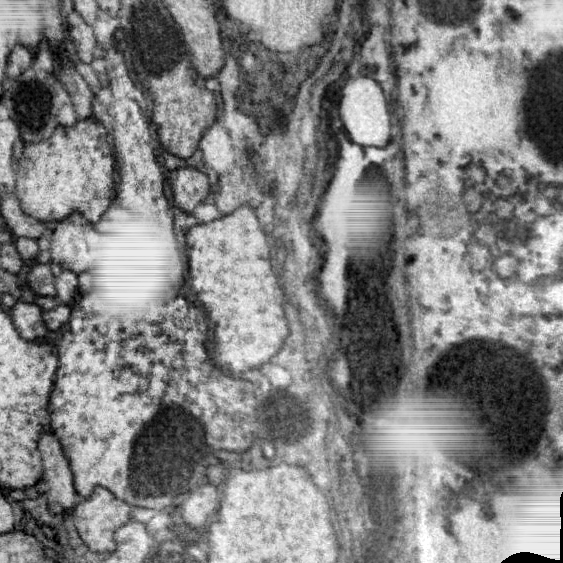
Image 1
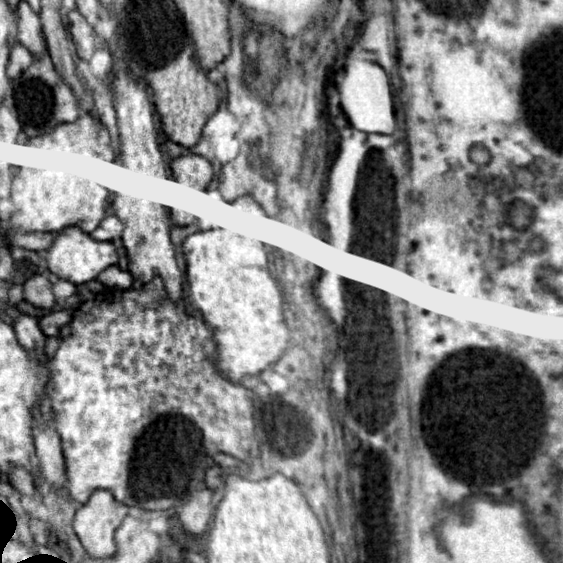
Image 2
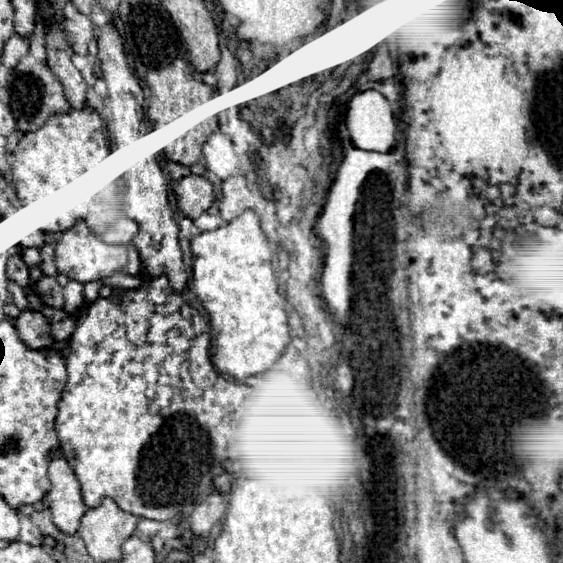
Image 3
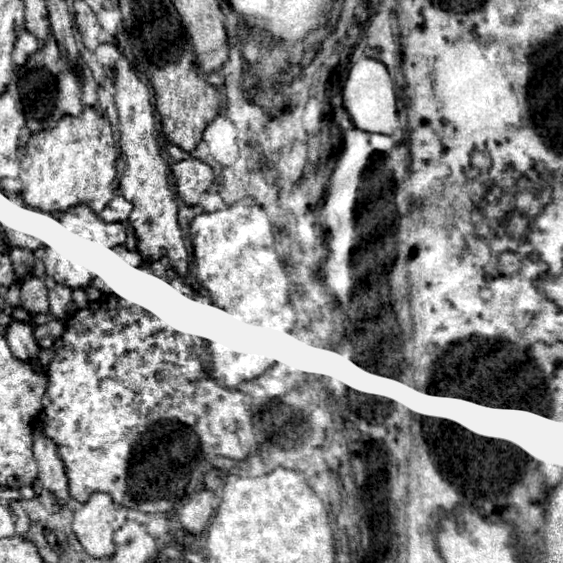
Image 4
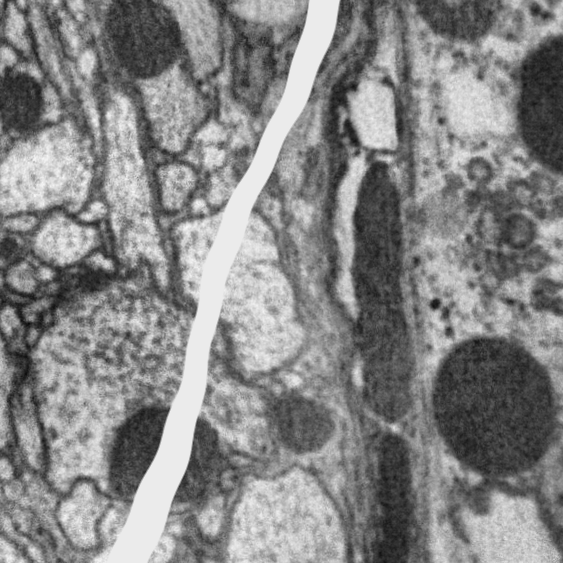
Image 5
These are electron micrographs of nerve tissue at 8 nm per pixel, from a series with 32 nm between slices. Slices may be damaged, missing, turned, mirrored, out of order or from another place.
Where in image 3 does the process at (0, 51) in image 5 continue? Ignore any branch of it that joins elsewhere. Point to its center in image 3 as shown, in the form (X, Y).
(17, 47)

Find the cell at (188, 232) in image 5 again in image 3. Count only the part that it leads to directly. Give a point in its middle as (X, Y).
(233, 267)

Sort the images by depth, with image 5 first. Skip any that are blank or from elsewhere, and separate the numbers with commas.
5, 2, 4, 1, 3

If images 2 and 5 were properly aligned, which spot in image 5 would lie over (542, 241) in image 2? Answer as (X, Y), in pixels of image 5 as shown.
(540, 257)

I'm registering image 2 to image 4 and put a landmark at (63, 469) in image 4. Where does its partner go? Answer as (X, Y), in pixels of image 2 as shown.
(65, 466)

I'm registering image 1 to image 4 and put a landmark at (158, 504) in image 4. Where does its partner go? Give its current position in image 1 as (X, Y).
(160, 500)

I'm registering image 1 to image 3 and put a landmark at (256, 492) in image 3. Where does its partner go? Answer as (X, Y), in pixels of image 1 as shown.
(252, 484)

